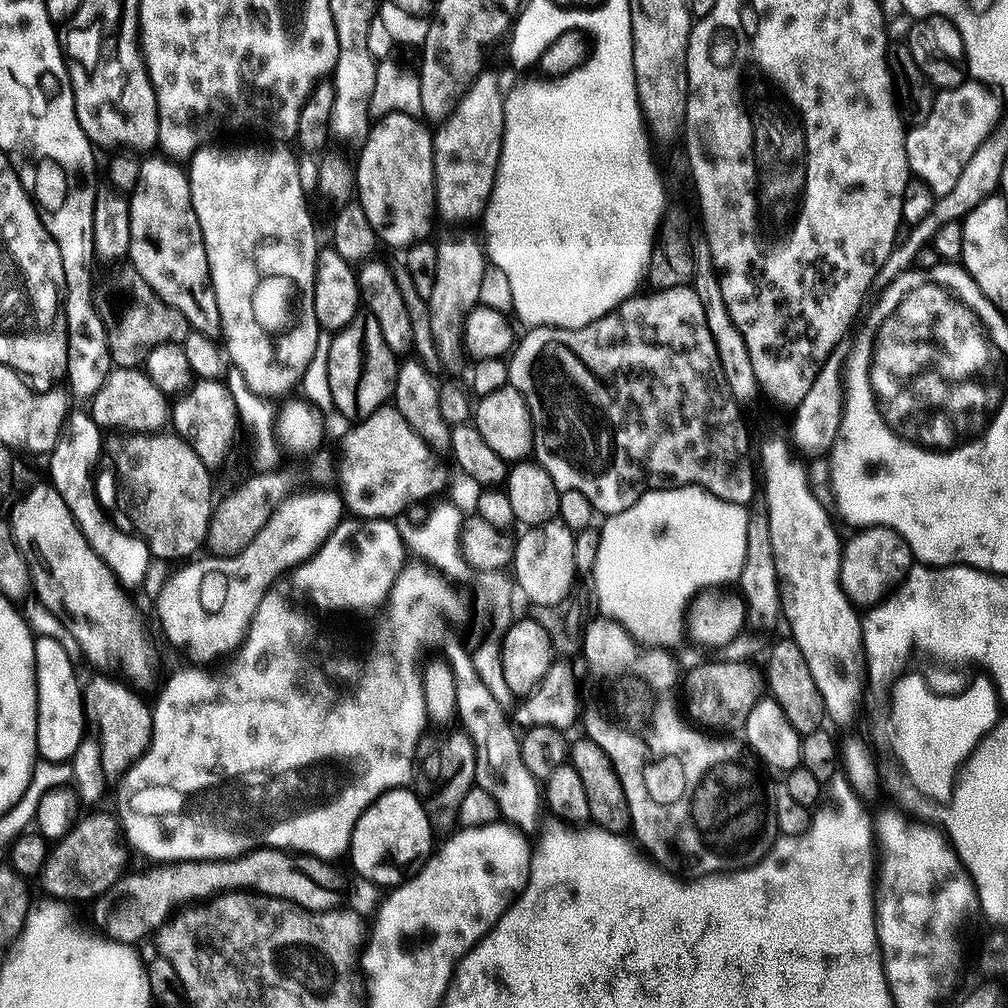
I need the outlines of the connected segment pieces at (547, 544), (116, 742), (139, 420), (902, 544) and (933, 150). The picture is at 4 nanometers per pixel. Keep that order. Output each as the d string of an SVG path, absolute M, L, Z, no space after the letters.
M559 518L525 527L521 536L515 537L516 549L512 555L510 572L516 575L516 584L524 591L527 603L542 606L560 606L572 588L574 542L576 532Z
M96 674L89 684L83 685L84 707L90 710L91 723L93 720L100 731L102 770L109 778L123 778L150 746L152 708L140 696L143 695L131 684L112 674Z
M113 367L106 382L90 398L89 404L91 418L101 429L121 428L124 434L159 432L167 427L171 419L169 397L153 384L145 371L138 368Z
M861 528L843 541L838 579L848 599L857 606L871 606L895 589L914 567L906 538L893 528Z
M971 78L965 79L964 83L953 88L939 89L935 93L935 98L934 106L930 114L926 114L924 121L912 124L906 131L906 162L909 173L928 187L933 196L939 198L954 190L958 178L962 177L962 170L970 162L970 158L974 157L974 152L996 131L1002 120L1000 117L1002 101L989 85Z

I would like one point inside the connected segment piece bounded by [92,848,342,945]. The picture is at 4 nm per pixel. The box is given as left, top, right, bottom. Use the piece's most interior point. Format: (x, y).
(138, 905)

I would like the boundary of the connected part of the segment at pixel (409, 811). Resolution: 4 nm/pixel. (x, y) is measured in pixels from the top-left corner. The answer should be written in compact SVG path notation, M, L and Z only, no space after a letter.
M408 786L391 788L389 792L375 800L358 818L346 856L347 859L352 859L352 868L359 879L369 880L380 885L381 889L388 890L408 879L432 855L434 851L432 835L434 835L432 823L426 814L423 802L415 791Z

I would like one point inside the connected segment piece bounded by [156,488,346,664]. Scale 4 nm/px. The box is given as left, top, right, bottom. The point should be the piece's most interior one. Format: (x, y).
(206, 607)

